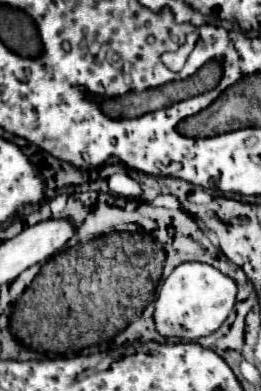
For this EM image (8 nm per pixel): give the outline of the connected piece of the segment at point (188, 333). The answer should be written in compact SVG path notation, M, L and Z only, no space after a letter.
M186 261L180 263L170 277L162 283L160 293L156 297L154 323L160 335L178 337L196 341L198 337L206 337L214 333L224 319L230 315L236 303L236 281L212 265Z

